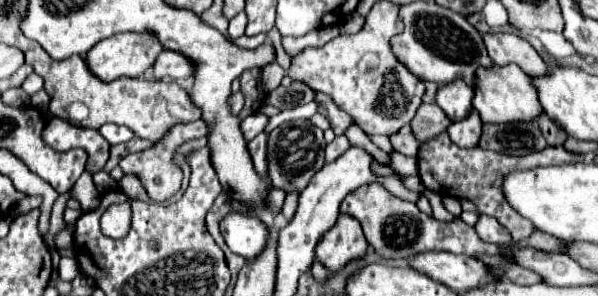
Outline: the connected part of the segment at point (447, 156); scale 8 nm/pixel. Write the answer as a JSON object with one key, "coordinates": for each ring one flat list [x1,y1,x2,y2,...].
{"coordinates":[[446,132,426,140,420,144,418,150,418,172,420,172,420,180,422,184,432,190,438,192,442,196,454,196,454,198,466,198,470,202,474,202,478,206,480,214,492,216,496,218,510,234,512,234,512,242,520,242,522,238,528,238,534,232,534,226,530,226,530,222,526,222,526,218,522,218,520,214,514,214,514,210,510,210,508,202,502,198,502,176,506,176,512,170,530,170,534,166,550,166,550,164,566,164,566,162,582,162,582,156,570,154,566,152,562,146,546,146,540,152,534,154,526,154,526,156,508,156,508,154,498,154,494,150,484,150,484,148,458,148]]}

